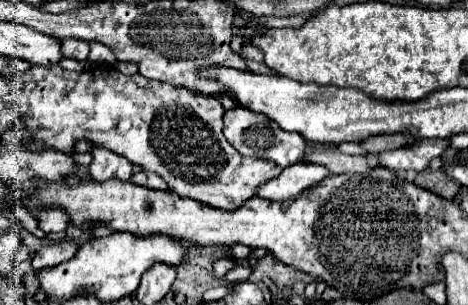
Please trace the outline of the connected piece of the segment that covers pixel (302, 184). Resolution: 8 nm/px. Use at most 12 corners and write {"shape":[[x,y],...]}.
{"shape":[[296,163],[264,183],[258,195],[270,201],[296,197],[318,185],[324,165]]}

